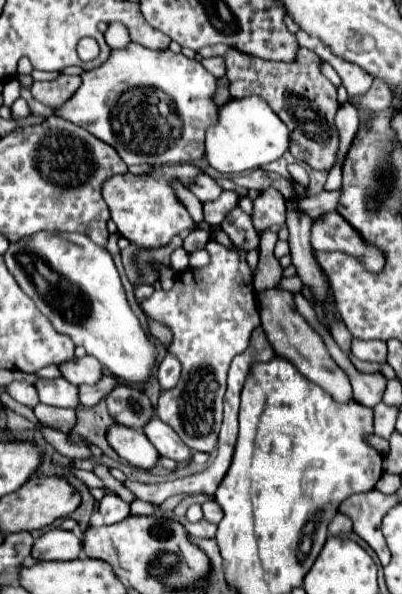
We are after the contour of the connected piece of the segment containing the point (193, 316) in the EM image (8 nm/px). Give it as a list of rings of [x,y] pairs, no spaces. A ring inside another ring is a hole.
[[[217,241],[207,243],[207,251],[211,255],[209,265],[203,269],[187,267],[183,273],[177,275],[173,287],[169,291],[155,291],[149,299],[141,303],[141,311],[147,319],[157,321],[171,329],[173,341],[165,347],[167,353],[173,353],[181,361],[181,385],[183,385],[183,403],[157,403],[157,417],[173,427],[177,435],[195,451],[211,453],[217,445],[221,419],[223,419],[223,395],[227,389],[227,371],[233,357],[247,349],[251,331],[259,325],[259,311],[255,301],[255,287],[253,287],[253,269],[247,263],[247,251],[233,245],[225,247]]]

